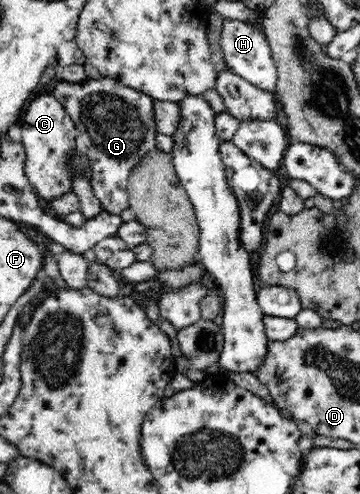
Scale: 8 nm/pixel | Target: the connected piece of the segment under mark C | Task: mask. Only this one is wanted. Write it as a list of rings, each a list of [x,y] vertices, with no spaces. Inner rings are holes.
[[[49,88],[35,93],[20,109],[16,123],[22,128],[25,174],[37,194],[52,201],[62,197],[64,193],[72,192],[72,174],[68,172],[66,157],[77,149],[77,129],[66,108],[49,92]]]

